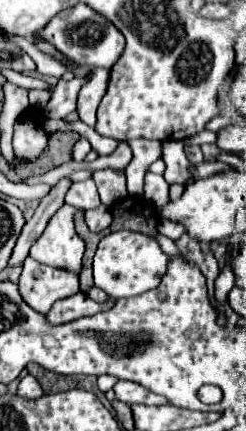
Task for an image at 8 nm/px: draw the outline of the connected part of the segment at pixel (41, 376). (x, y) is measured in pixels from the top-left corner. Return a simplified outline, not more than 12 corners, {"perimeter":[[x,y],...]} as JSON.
{"perimeter":[[37,364],[27,366],[45,392],[89,388],[91,376],[51,374]]}

